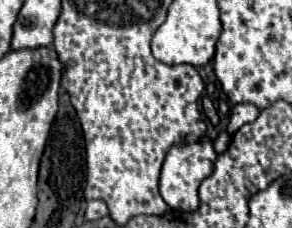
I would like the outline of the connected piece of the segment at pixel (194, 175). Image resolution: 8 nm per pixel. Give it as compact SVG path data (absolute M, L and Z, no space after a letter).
M204 137L204 139L200 139L196 143L188 143L188 145L176 145L168 151L162 171L160 171L160 195L168 203L170 209L178 209L178 211L196 211L198 209L198 205L200 205L198 187L212 173L214 159L216 159L216 151L212 147L210 137Z

